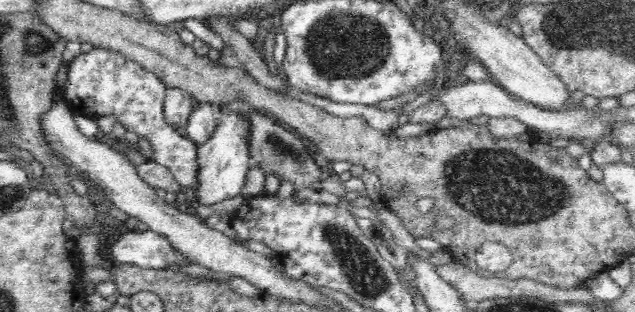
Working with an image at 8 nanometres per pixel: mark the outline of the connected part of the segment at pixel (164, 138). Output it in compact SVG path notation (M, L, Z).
M93 46L88 53L80 53L71 60L68 65L65 85L59 88L59 98L66 103L71 114L81 114L99 120L103 117L113 118L114 123L121 123L126 133L133 133L138 139L147 141L155 156L155 163L168 167L180 183L181 187L193 190L196 188L196 175L198 170L198 149L199 144L195 143L187 135L175 130L170 123L167 123L164 115L164 101L167 84L155 73L147 70L139 62L127 58L123 53L110 48Z

